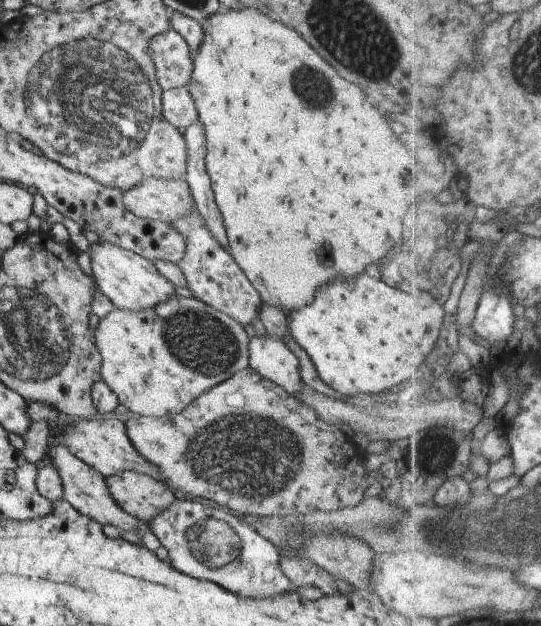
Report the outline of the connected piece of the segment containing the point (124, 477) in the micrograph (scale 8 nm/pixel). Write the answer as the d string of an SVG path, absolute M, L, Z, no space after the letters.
M117 471L104 479L117 506L143 523L149 523L177 500L163 483L144 474Z

